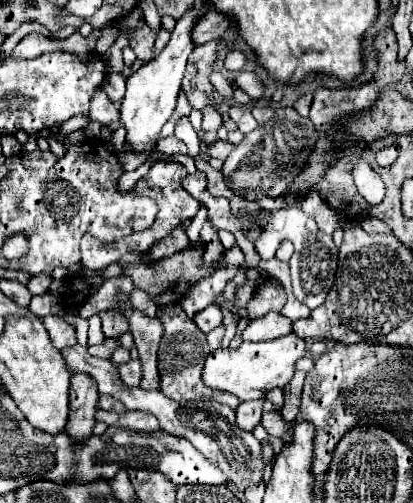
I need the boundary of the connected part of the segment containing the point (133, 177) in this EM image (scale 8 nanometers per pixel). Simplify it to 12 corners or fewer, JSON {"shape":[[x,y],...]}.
{"shape":[[150,161],[132,173],[124,173],[118,181],[120,193],[130,191],[150,167]]}

